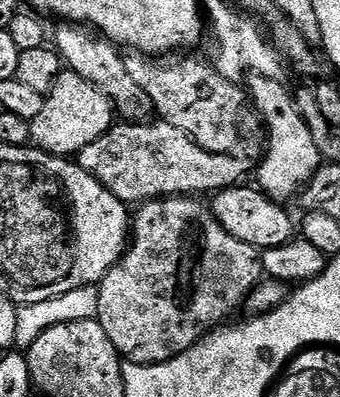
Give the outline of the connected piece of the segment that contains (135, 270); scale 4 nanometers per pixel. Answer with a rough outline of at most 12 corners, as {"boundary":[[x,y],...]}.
{"boundary":[[198,196],[133,213],[97,286],[124,362],[160,365],[246,306],[260,250]]}

